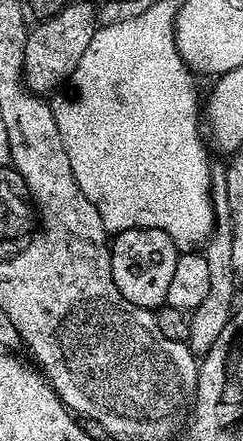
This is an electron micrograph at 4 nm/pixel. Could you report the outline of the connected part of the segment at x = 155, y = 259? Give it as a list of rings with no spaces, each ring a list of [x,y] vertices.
[[[137,227],[134,230],[117,232],[110,244],[113,280],[124,297],[140,308],[154,311],[163,306],[180,254],[172,239],[163,230]]]

